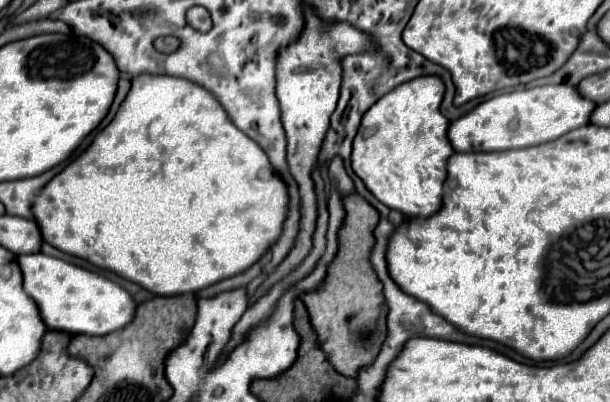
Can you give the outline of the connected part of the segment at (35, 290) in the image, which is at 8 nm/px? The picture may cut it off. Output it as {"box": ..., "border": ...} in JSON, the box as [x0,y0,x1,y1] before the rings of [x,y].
{"box":[18,253,136,335],"border":[[[34,253],[18,257],[18,265],[24,275],[24,291],[42,307],[40,317],[54,331],[68,331],[72,335],[108,335],[124,329],[136,313],[136,303],[126,289],[106,279],[100,273],[82,269],[62,259]]]}

